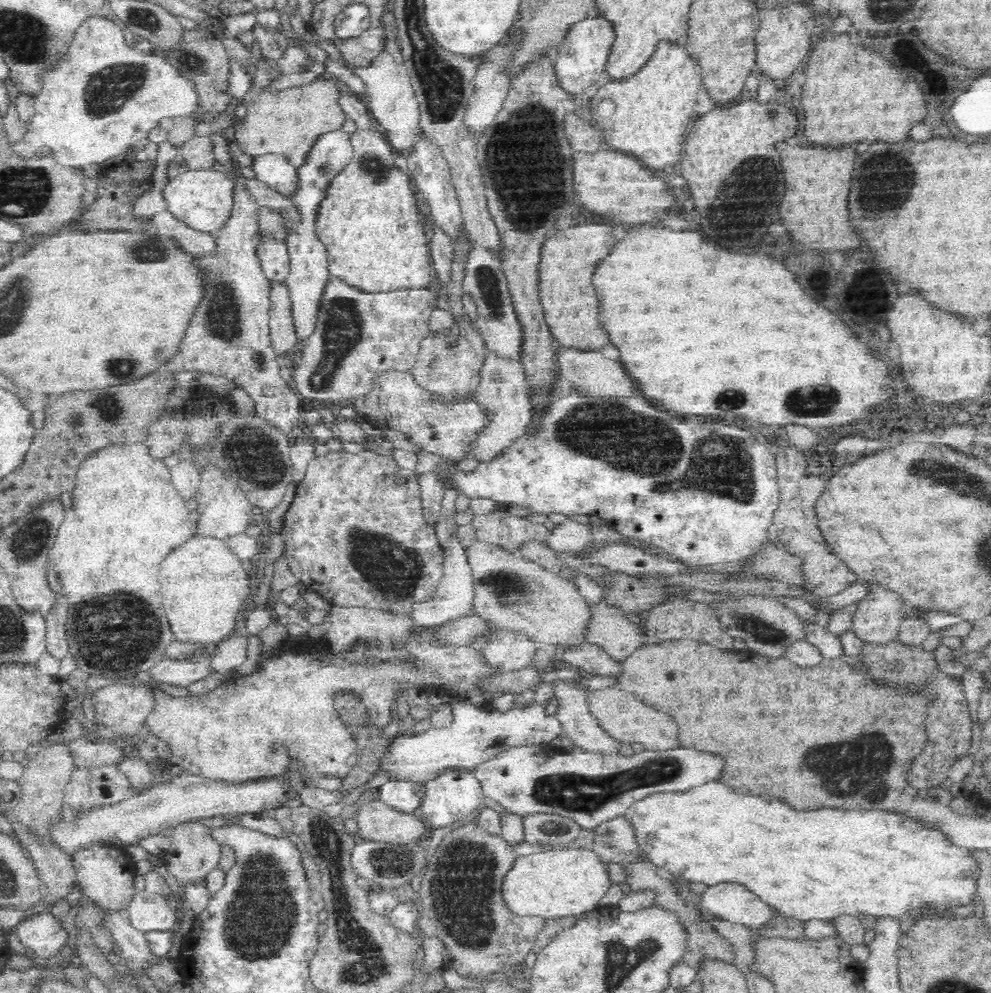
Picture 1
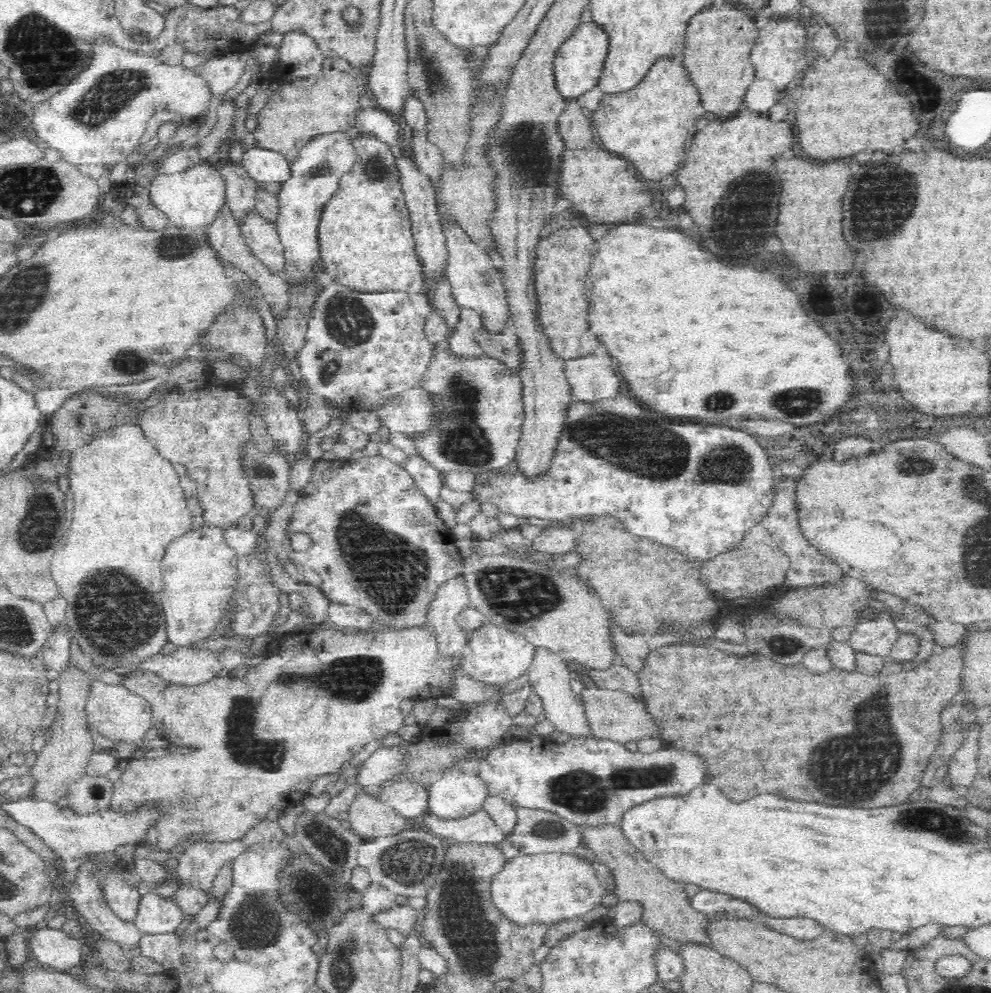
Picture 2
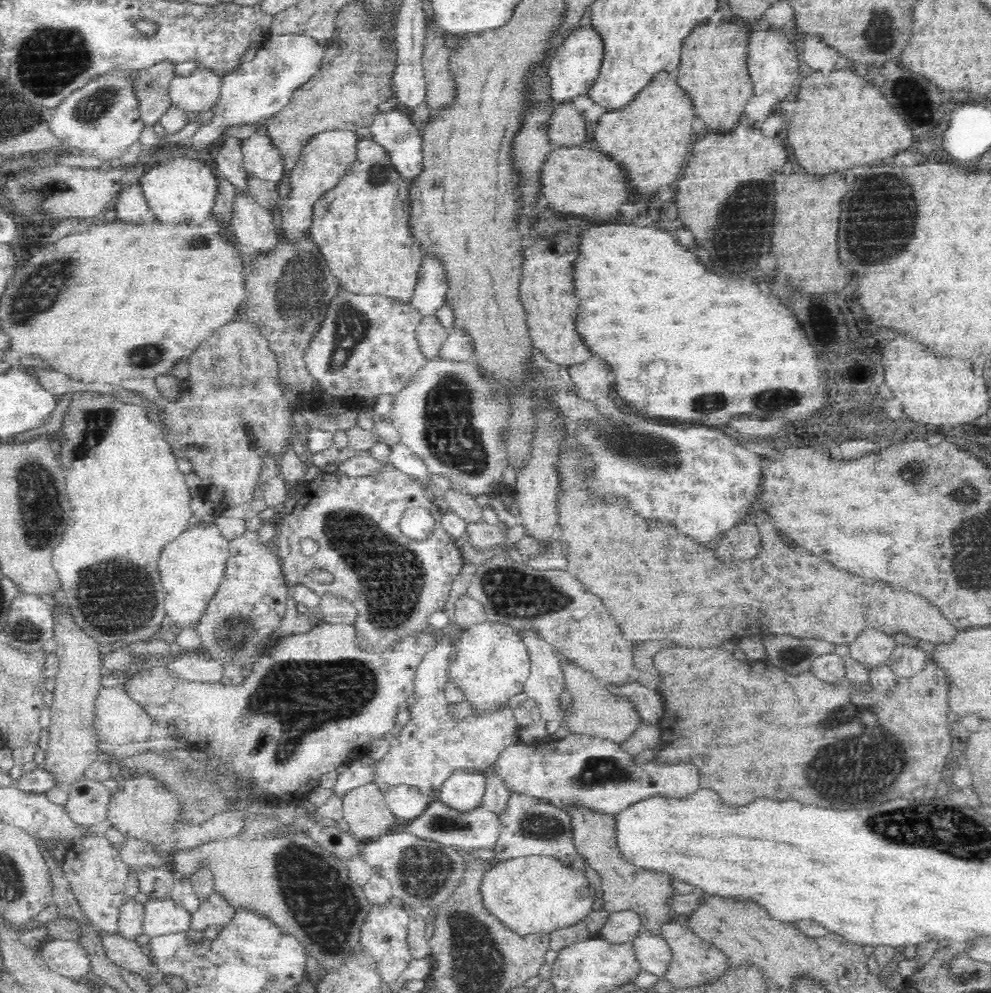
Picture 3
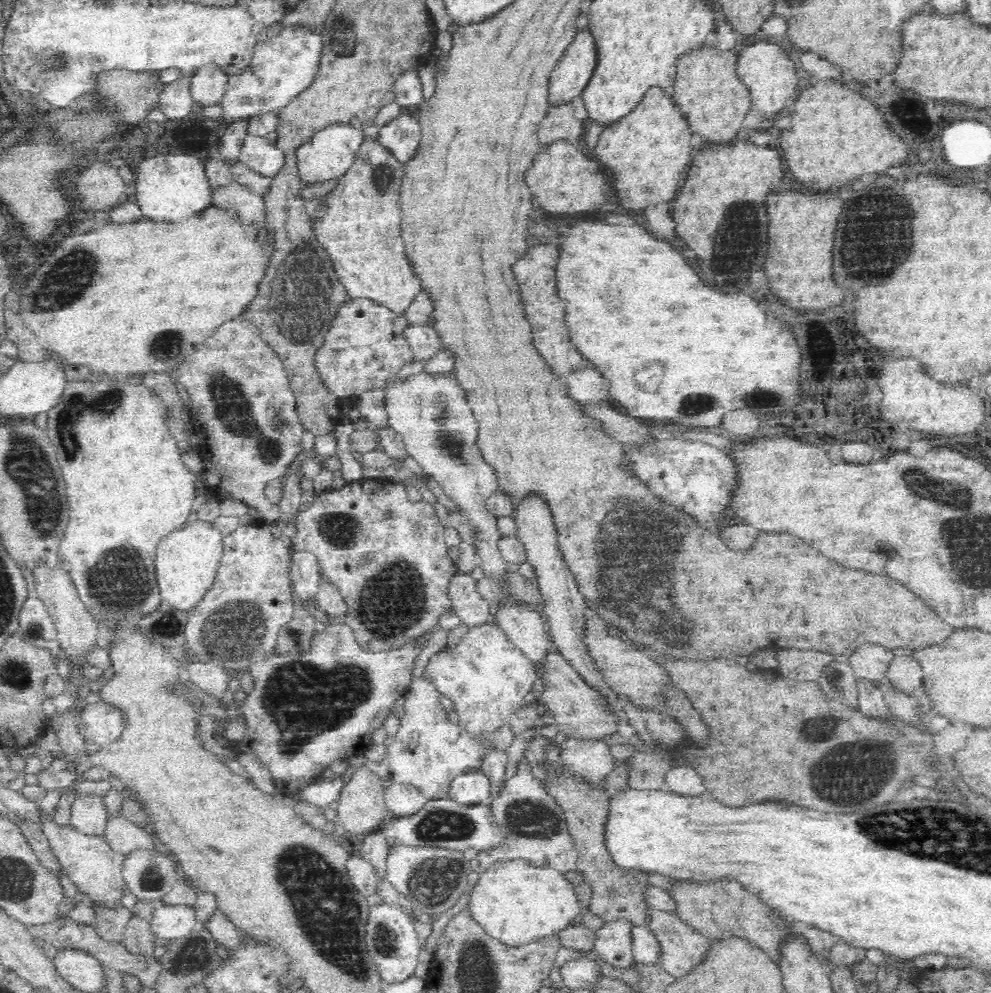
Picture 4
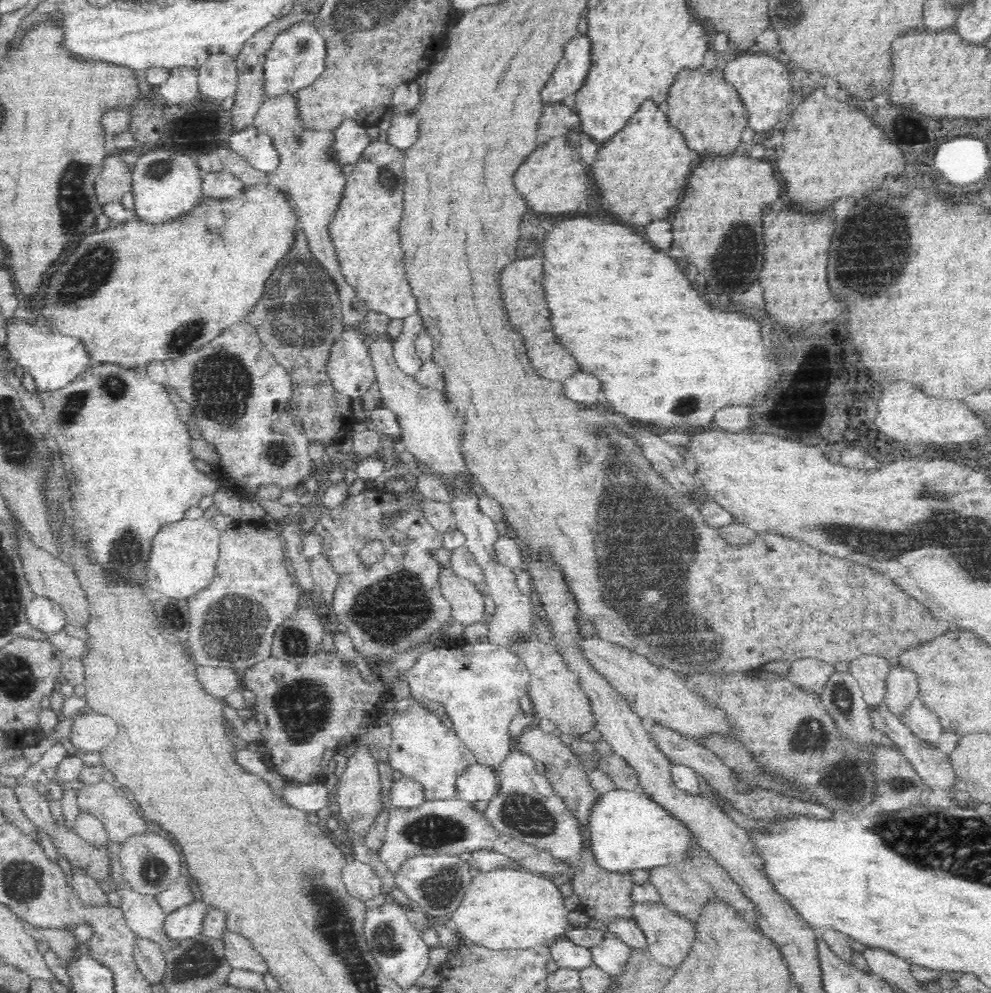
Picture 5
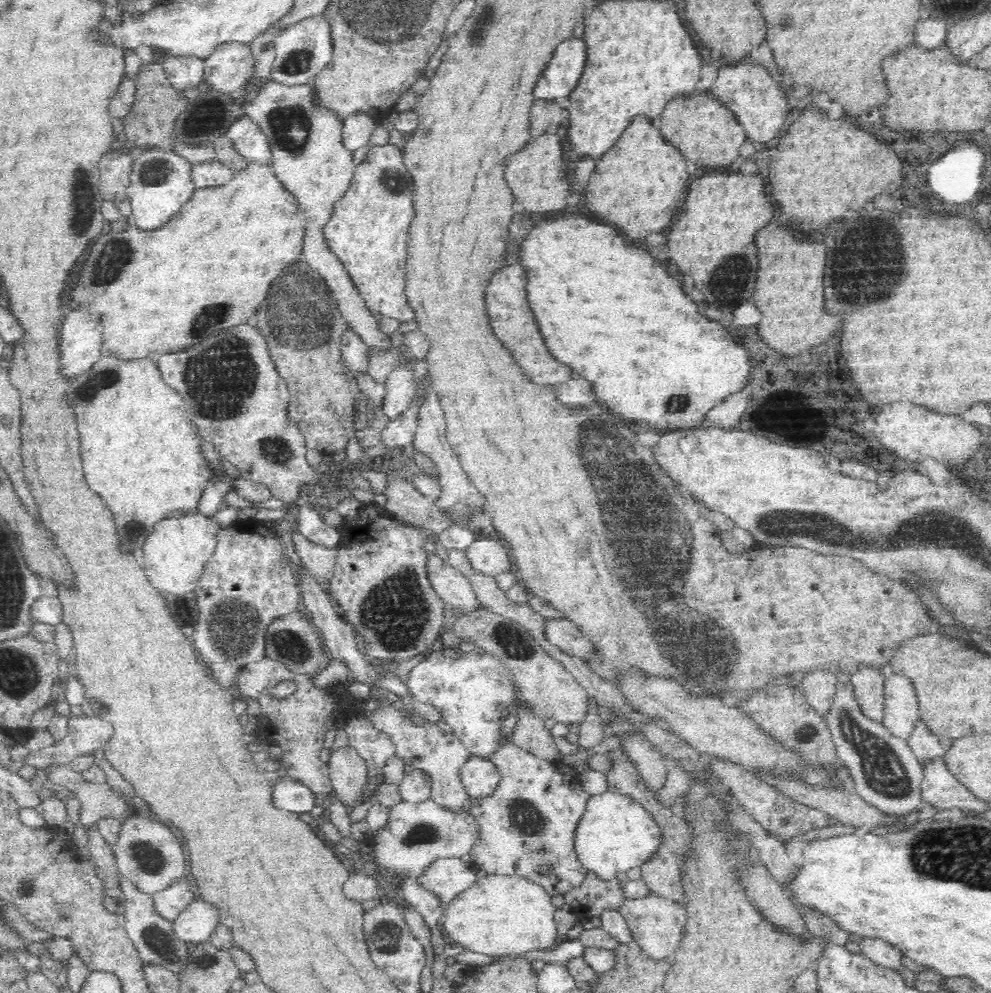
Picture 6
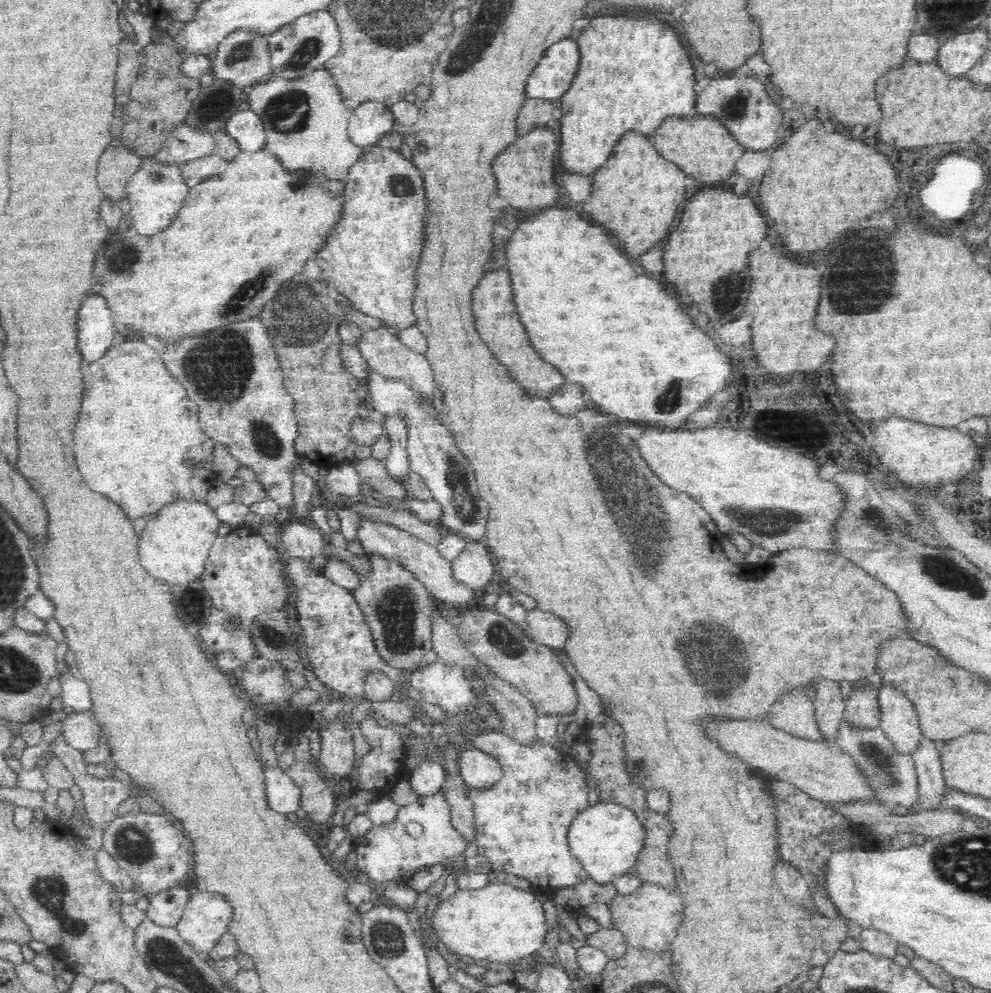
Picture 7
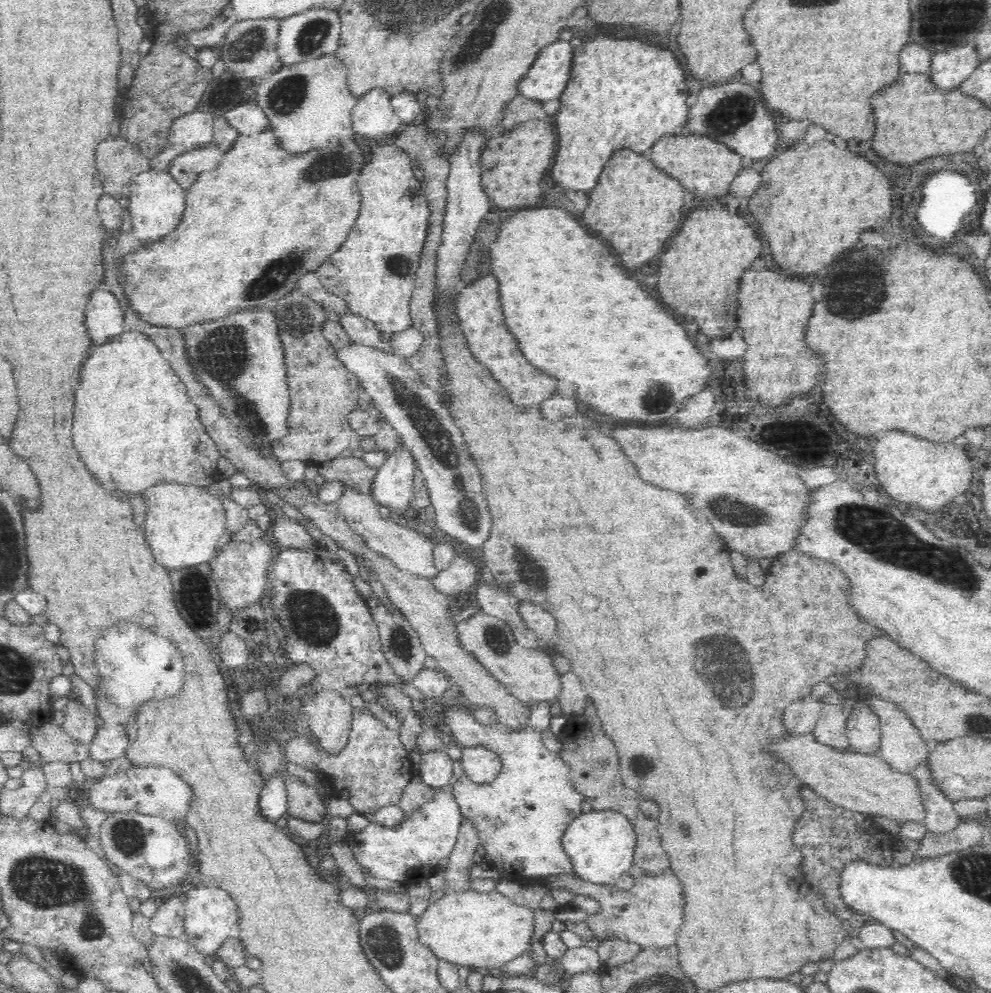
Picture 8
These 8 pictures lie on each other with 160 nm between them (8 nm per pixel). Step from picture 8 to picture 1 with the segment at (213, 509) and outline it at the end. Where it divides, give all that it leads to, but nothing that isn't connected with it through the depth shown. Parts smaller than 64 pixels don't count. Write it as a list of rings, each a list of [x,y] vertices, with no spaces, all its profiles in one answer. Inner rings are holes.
[[[192,538],[190,542],[182,544],[162,564],[160,582],[162,582],[163,604],[166,614],[170,618],[175,640],[185,644],[188,649],[210,650],[220,641],[231,635],[237,625],[237,620],[244,614],[251,604],[256,592],[256,578],[248,576],[241,559],[236,558],[224,540],[210,540],[210,538]]]

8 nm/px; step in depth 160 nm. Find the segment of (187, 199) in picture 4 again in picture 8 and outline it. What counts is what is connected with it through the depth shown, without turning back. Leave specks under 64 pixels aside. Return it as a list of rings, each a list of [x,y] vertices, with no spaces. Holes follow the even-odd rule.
[[[147,168],[136,172],[129,184],[129,212],[133,225],[132,235],[136,236],[137,243],[151,243],[160,240],[172,232],[180,224],[184,212],[187,190],[180,186],[172,173],[166,170]]]

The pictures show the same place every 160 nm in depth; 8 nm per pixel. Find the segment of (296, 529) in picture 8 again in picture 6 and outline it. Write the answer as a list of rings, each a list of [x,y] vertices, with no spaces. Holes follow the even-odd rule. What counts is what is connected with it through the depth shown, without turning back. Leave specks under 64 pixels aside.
[[[297,530],[292,531],[295,552],[307,566],[316,580],[331,580],[334,577],[336,562],[336,547],[324,548],[310,544]]]

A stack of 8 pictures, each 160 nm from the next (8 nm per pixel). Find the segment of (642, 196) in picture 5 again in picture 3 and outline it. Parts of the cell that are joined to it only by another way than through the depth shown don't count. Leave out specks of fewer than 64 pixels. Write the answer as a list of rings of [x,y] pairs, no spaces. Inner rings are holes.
[[[678,68],[676,72],[656,74],[654,80],[628,104],[617,109],[606,109],[596,125],[594,136],[598,148],[624,166],[632,186],[642,194],[654,194],[660,186],[678,180],[684,158],[688,154],[694,104],[690,94],[676,84],[676,76]]]

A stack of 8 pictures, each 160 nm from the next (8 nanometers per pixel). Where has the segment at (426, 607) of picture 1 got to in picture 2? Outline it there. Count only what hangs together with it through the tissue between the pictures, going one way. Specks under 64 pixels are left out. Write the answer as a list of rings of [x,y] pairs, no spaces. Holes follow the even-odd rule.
[[[463,574],[444,582],[430,601],[424,626],[434,631],[439,651],[444,655],[459,655],[466,648],[469,636],[459,627],[457,616],[470,606]]]

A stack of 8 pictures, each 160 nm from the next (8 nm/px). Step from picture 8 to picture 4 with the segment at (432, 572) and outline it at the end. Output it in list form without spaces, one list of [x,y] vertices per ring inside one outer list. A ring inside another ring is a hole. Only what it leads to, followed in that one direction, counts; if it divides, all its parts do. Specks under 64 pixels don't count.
[[[458,574],[448,588],[452,612],[468,627],[488,623],[492,613],[492,605],[480,596],[476,582],[470,575]]]

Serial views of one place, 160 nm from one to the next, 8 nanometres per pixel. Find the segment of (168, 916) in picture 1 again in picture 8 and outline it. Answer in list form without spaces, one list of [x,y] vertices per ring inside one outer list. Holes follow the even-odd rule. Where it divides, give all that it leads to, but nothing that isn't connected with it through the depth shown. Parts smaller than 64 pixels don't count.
[[[204,884],[201,887],[185,886],[182,893],[185,907],[184,937],[196,951],[212,956],[236,933],[239,922],[237,904],[224,889],[213,884]]]

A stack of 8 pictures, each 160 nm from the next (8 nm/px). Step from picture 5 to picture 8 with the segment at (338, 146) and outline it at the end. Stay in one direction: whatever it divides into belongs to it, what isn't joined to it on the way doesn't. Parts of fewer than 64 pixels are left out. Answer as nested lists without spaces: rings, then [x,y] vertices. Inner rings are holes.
[[[380,89],[368,92],[357,100],[352,111],[353,131],[372,142],[393,136],[403,123],[396,116],[391,99]]]

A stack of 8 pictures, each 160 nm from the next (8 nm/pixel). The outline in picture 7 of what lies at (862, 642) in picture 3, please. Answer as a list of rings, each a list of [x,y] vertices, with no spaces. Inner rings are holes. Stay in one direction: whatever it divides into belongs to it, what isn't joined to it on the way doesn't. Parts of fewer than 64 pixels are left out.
[[[858,679],[854,690],[845,701],[844,719],[851,726],[876,728],[880,725],[882,711],[879,703],[879,689],[866,679]]]

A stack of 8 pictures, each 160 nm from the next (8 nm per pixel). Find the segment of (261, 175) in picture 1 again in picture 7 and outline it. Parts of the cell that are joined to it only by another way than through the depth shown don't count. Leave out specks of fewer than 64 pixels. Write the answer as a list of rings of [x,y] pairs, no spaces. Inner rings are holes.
[[[250,108],[230,116],[224,131],[238,143],[242,152],[260,152],[266,149],[266,129],[260,116]]]

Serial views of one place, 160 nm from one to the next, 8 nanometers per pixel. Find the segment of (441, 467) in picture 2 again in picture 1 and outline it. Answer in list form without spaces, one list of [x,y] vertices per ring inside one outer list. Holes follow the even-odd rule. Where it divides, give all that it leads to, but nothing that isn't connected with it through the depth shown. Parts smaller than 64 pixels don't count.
[[[487,351],[486,354],[480,390],[476,392],[474,401],[480,402],[492,411],[492,424],[482,432],[475,448],[467,457],[467,459],[476,459],[480,463],[500,456],[517,437],[524,436],[536,415],[534,403],[530,400],[526,375],[521,361],[502,360],[490,351]]]

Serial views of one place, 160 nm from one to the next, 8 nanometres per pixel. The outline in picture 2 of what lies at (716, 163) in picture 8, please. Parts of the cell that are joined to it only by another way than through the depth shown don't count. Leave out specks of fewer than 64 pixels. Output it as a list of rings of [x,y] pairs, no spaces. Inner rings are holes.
[[[732,2],[722,6],[708,6],[690,18],[686,28],[686,48],[684,64],[700,88],[704,108],[720,118],[728,118],[742,104],[742,98],[754,78],[754,64],[750,62],[750,50],[756,40],[756,26],[750,16],[734,8]]]

